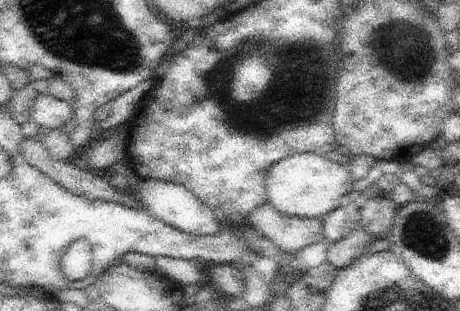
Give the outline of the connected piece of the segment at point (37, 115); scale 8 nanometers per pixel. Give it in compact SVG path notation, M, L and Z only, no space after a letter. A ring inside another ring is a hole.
M39 93L36 97L32 119L40 128L60 128L73 117L73 108L66 101L53 98L46 93Z

